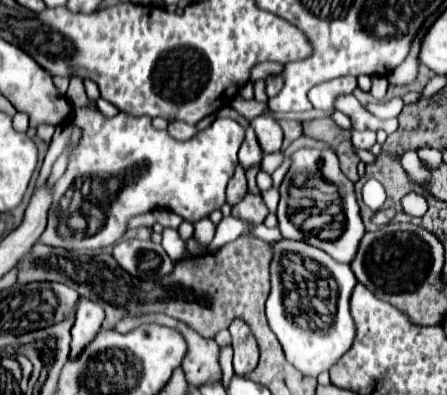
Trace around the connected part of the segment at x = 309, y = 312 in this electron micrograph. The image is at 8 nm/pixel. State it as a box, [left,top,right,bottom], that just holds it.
[267,240,357,378]

